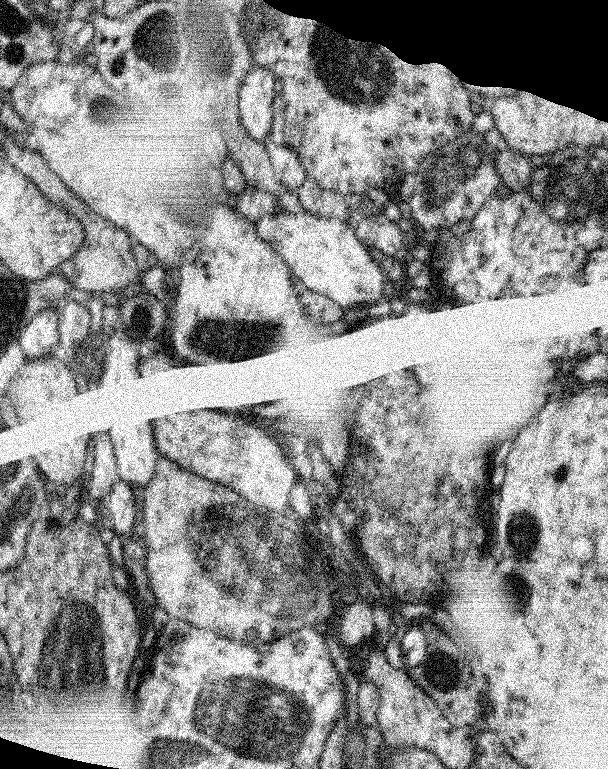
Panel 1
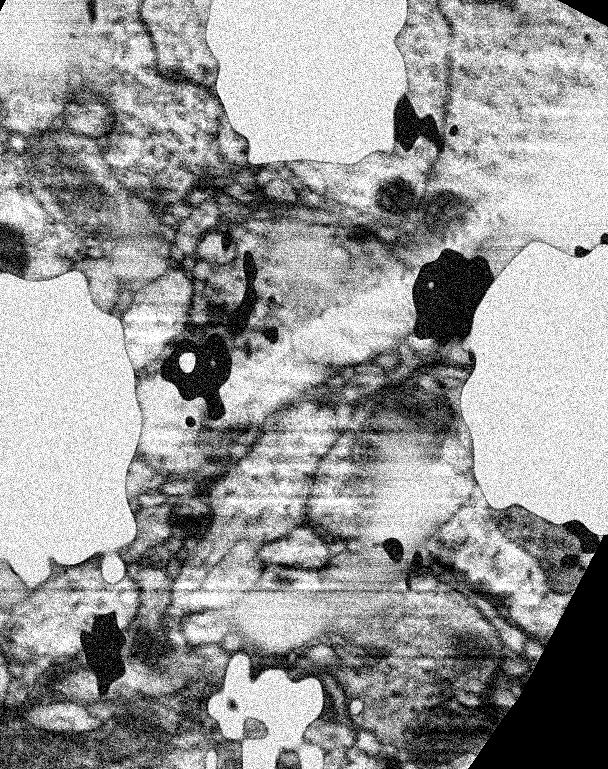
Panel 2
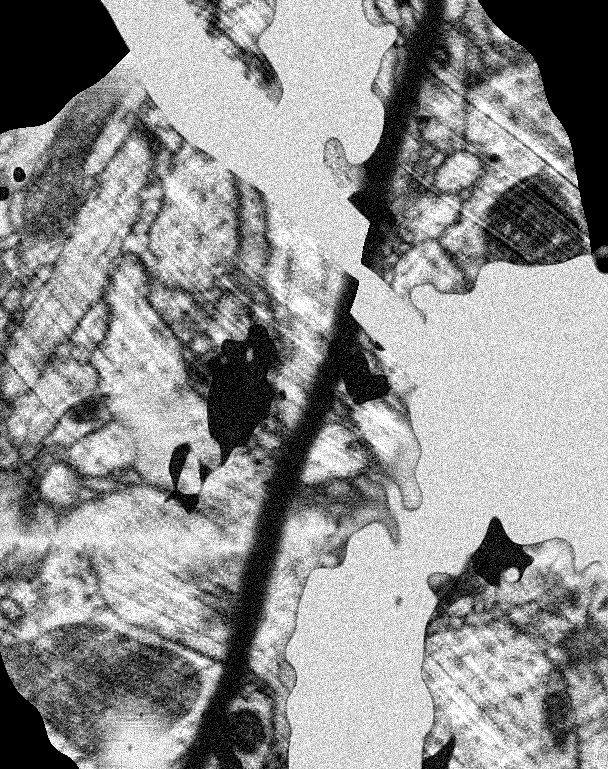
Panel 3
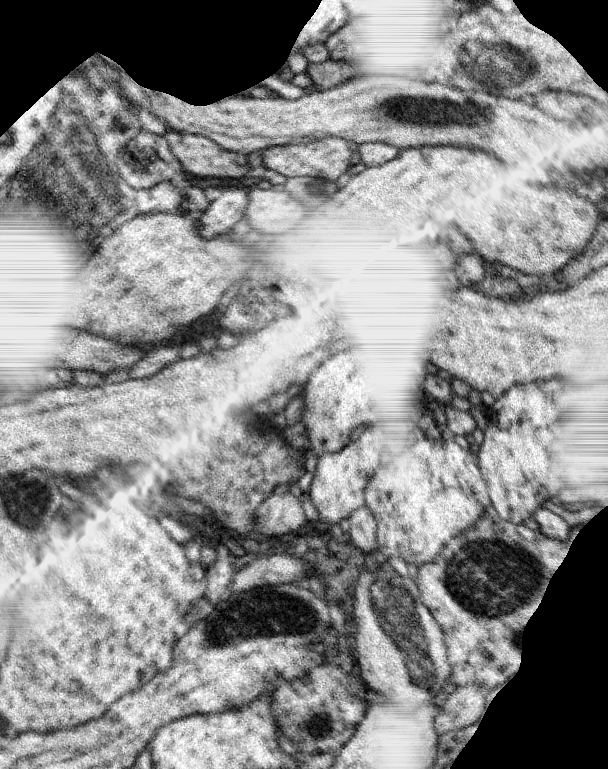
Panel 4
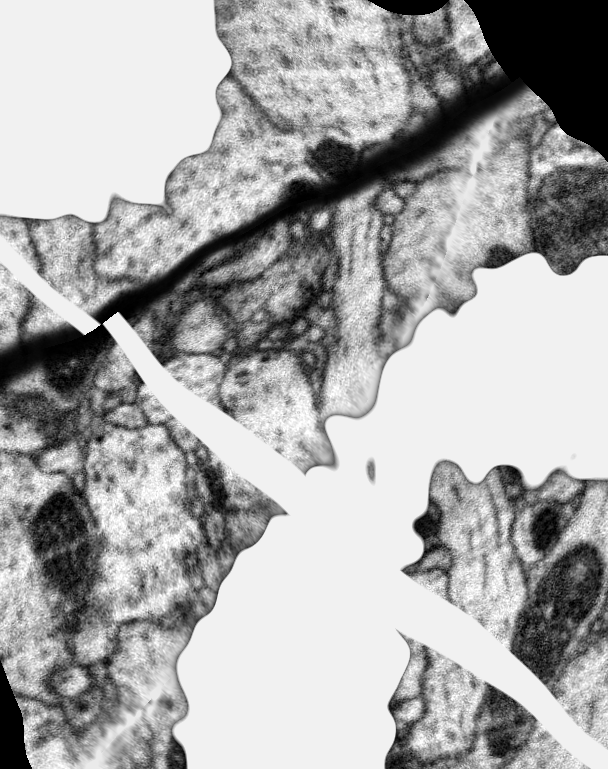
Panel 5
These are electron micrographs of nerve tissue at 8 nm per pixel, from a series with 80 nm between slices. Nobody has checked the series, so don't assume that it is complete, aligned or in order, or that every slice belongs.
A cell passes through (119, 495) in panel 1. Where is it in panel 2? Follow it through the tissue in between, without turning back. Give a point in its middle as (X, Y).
(347, 566)

